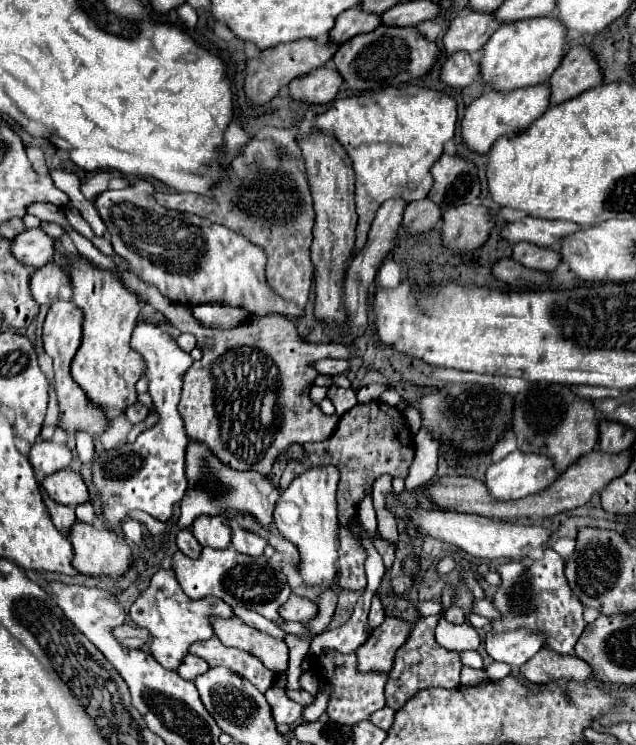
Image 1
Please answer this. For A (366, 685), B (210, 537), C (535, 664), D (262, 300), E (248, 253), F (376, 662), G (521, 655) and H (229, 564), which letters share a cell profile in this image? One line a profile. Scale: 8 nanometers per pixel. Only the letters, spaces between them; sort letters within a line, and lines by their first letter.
A
B
C
D E
F
G
H

